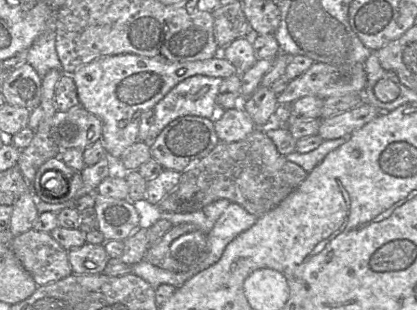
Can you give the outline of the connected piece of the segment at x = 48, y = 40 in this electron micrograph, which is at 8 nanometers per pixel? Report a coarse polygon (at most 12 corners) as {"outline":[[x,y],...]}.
{"outline":[[46,30],[29,47],[27,63],[41,78],[61,69],[56,33]]}

